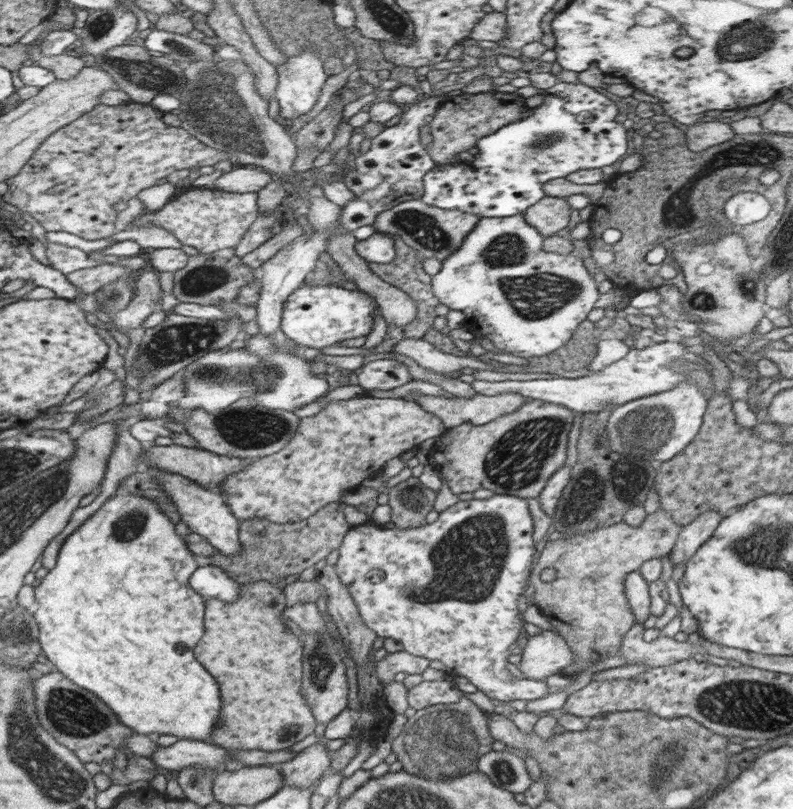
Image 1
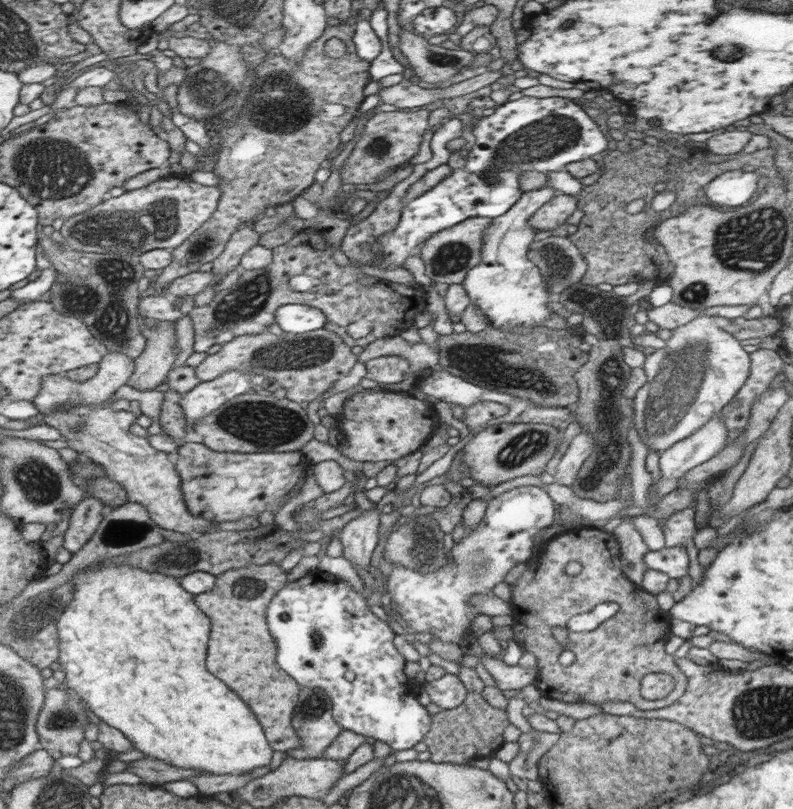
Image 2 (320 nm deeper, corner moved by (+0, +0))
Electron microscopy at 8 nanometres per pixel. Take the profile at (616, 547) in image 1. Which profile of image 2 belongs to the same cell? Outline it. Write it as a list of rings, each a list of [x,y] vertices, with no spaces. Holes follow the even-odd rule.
[[[575,526],[542,542],[538,554],[531,558],[529,567],[514,583],[511,603],[520,608],[522,615],[518,626],[513,625],[512,630],[522,643],[522,647],[531,651],[537,658],[539,669],[536,680],[532,683],[538,685],[544,697],[595,705],[605,700],[618,700],[630,702],[635,704],[640,711],[646,711],[672,705],[685,693],[689,680],[686,680],[686,675],[678,669],[675,658],[665,651],[666,642],[670,638],[672,616],[659,608],[656,596],[644,591],[641,586],[632,583],[626,577],[620,564],[620,553],[619,541],[613,534],[607,533],[602,528]],[[572,560],[582,565],[582,570],[578,575],[568,575],[565,571],[566,564]],[[606,602],[617,603],[620,608],[612,618],[602,622],[596,630],[592,632],[569,631],[569,643],[566,647],[552,637],[552,627],[566,628],[572,616],[589,613],[596,605]],[[563,650],[571,650],[576,656],[576,660],[569,666],[562,666],[558,661]],[[652,673],[668,674],[674,679],[674,690],[666,698],[648,700],[641,695],[642,677]]]

